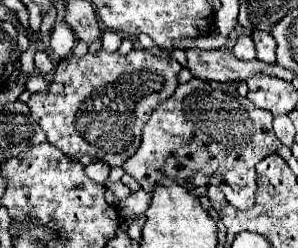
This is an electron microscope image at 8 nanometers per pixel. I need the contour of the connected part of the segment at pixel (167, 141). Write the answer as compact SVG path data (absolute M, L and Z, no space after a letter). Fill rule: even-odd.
M191 79L177 85L175 93L161 101L143 125L143 141L133 157L123 163L125 173L139 181L151 193L163 177L181 181L187 189L199 185L217 185L235 209L255 207L255 165L271 153L277 153L281 141L273 133L273 115L255 107L237 93L231 83Z

